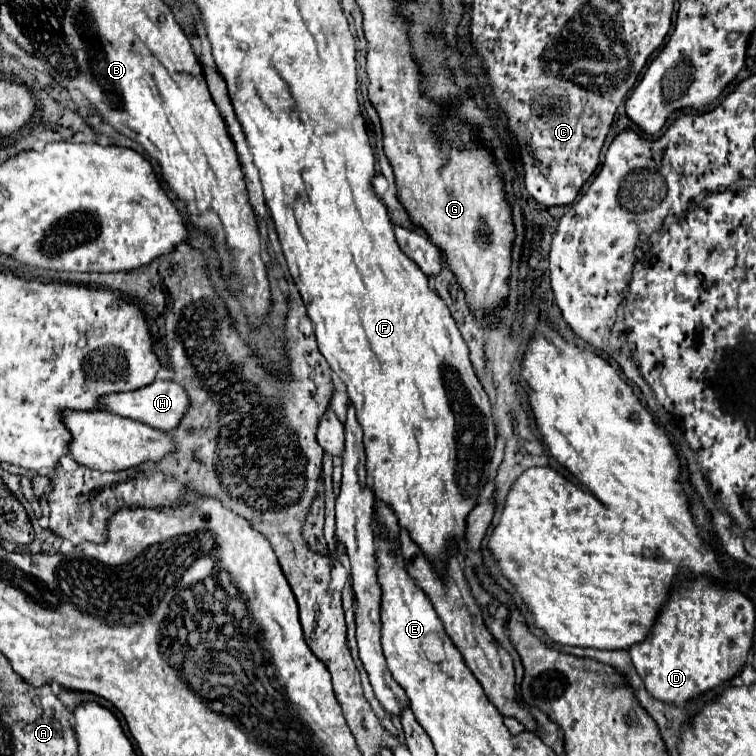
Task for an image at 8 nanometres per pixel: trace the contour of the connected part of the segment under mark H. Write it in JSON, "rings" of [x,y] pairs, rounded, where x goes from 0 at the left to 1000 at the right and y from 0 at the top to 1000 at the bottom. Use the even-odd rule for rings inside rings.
{"rings":[[[204,503],[201,508],[196,508],[190,513],[183,513],[183,516],[175,516],[175,519],[135,524],[132,526],[132,540],[138,545],[167,550],[172,556],[196,561],[198,566],[222,571],[222,569],[228,569],[228,566],[235,563],[241,548],[246,545],[246,540],[249,540],[249,524],[246,524],[246,519],[243,519],[241,511],[235,511],[235,508],[225,505],[225,503]]]}

